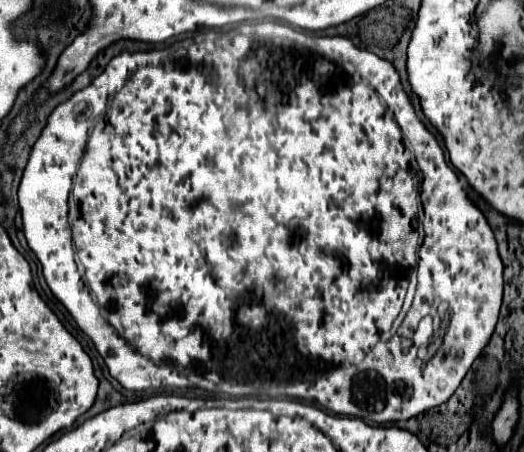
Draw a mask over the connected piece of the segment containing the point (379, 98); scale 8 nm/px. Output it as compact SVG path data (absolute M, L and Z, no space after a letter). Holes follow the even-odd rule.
M273 16L227 24L214 28L213 34L209 30L191 40L175 42L167 48L167 56L165 48L147 52L121 52L115 56L103 74L99 74L99 78L95 78L87 88L75 92L67 102L59 104L47 118L47 126L35 142L21 178L19 208L27 244L43 266L47 286L69 310L79 328L95 342L95 348L103 356L109 374L125 390L139 392L199 386L229 396L289 396L317 402L319 406L343 416L357 416L377 424L399 422L409 420L423 410L435 408L453 396L469 372L469 366L489 344L499 318L503 296L503 262L497 252L493 230L489 228L481 210L475 208L467 198L457 174L445 162L443 150L435 136L417 118L407 94L401 88L399 74L393 64L367 49L355 46L349 37L299 34L293 29L293 24L289 24L289 20ZM71 190L77 206L77 218L73 224L69 224L67 206ZM421 203L425 212L425 240L419 248L417 216ZM415 266L417 290L411 307L420 309L427 302L449 302L451 322L441 348L423 366L401 362L397 368L395 358L391 358L391 362L383 360L382 368L377 368L377 362L363 364L365 356L379 342L379 324L393 324L393 320L399 316L409 286L409 272Z

